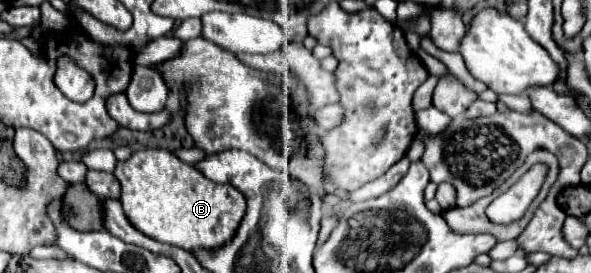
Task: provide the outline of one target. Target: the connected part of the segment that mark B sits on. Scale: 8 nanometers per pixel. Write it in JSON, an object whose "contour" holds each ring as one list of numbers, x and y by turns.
{"contour":[[143,149,133,153,125,161,117,161,115,177,121,181,121,205,131,225,159,243,175,245,187,251,199,247,201,249,221,247,231,239,231,235,239,227,239,221,245,215,245,197,239,189,235,189,233,185,219,185,209,181,193,165,183,163,167,149]]}

